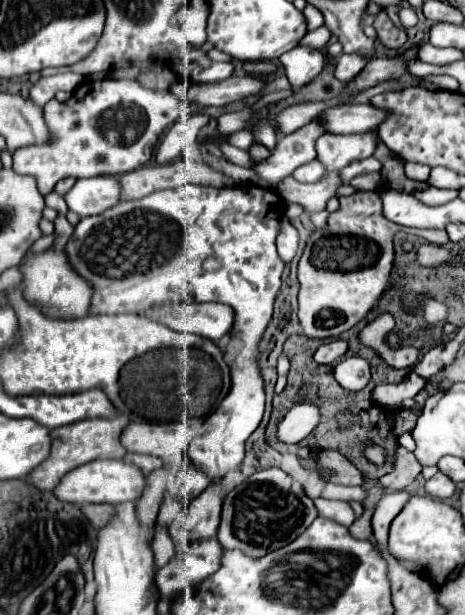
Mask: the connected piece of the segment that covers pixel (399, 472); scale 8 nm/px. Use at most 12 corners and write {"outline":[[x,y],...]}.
{"outline":[[399,446],[394,469],[381,477],[384,487],[398,491],[420,475],[414,453]]}

